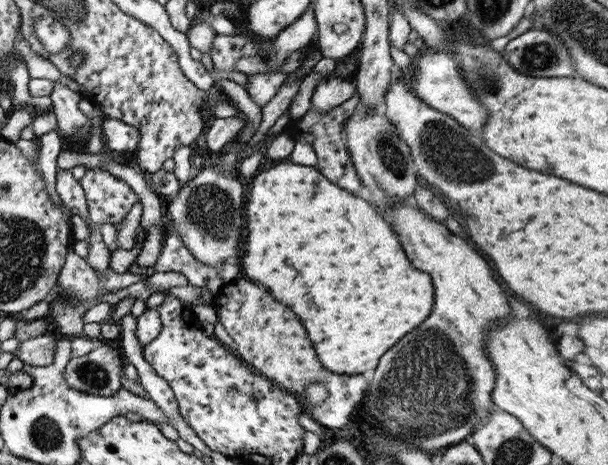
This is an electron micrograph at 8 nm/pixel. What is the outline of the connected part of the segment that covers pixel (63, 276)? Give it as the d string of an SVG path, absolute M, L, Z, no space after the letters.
M68 248L68 253L66 253L66 258L64 259L64 264L58 273L57 280L55 282L55 287L52 290L53 296L52 300L49 300L47 315L50 316L50 320L54 322L55 326L58 328L58 332L63 336L83 336L83 326L82 315L88 307L94 305L92 304L92 299L100 297L107 292L119 291L142 278L147 278L144 274L130 273L130 271L125 271L123 273L114 272L111 268L104 276L98 276L84 258L76 255L72 248Z

